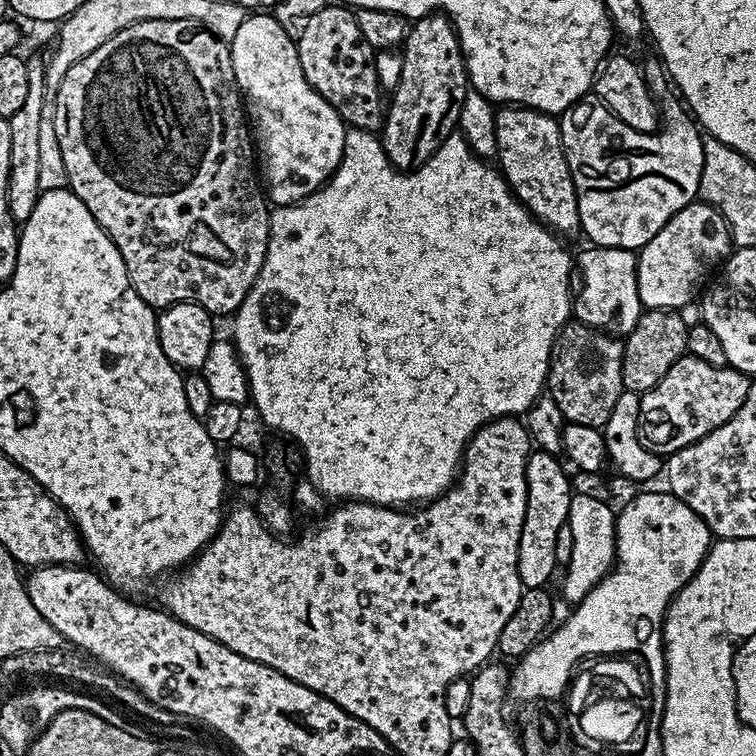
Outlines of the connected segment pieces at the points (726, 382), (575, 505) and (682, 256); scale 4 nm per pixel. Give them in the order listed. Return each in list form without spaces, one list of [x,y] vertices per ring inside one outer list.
[[[689,354],[678,357],[661,381],[640,396],[638,442],[656,456],[672,456],[730,422],[746,402],[749,383],[749,377],[736,368],[711,365]]]
[[[573,495],[568,511],[568,525],[572,535],[572,556],[566,561],[568,573],[564,576],[564,596],[572,606],[582,598],[602,577],[612,570],[616,558],[616,516],[613,505],[606,501]]]
[[[703,202],[687,204],[682,210],[678,210],[678,214],[674,214],[674,218],[670,218],[670,222],[666,222],[666,226],[662,226],[662,230],[658,230],[658,234],[654,234],[654,238],[650,238],[650,242],[646,242],[644,248],[639,249],[636,277],[641,305],[645,309],[684,310],[692,299],[695,301],[701,295],[710,277],[732,255],[733,251],[732,232],[728,229],[726,218],[722,218],[719,210]]]

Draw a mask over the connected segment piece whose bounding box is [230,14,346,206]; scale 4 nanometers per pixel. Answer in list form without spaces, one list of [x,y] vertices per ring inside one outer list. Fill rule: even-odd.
[[[248,14],[230,41],[230,47],[236,84],[250,109],[250,120],[254,125],[254,144],[262,165],[262,184],[267,199],[276,206],[305,200],[321,188],[340,166],[344,157],[344,119],[336,113],[334,106],[330,106],[330,102],[326,102],[326,98],[322,98],[322,94],[318,94],[318,90],[314,90],[314,86],[310,86],[310,82],[306,82],[296,41],[288,37],[282,26],[278,26],[275,15]]]

